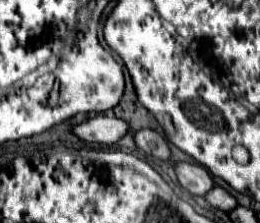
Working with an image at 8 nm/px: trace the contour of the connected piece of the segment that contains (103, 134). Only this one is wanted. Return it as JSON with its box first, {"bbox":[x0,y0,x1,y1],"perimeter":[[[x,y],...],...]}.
{"bbox":[74,116,130,144],"perimeter":[[[94,116],[82,122],[80,126],[74,126],[76,136],[96,144],[114,144],[122,140],[128,132],[130,132],[130,124],[114,116]]]}

